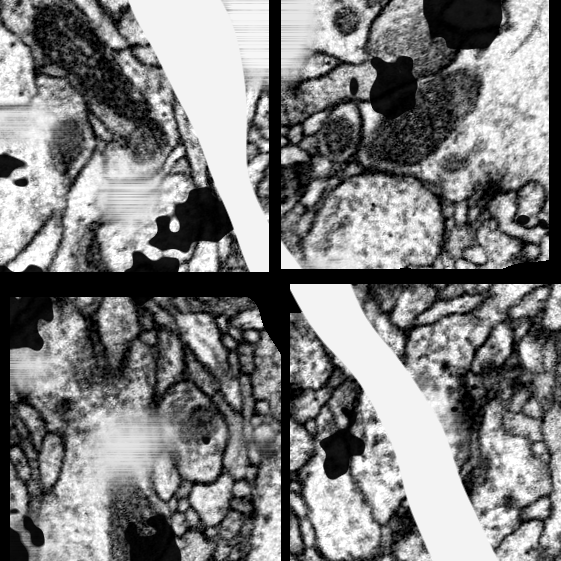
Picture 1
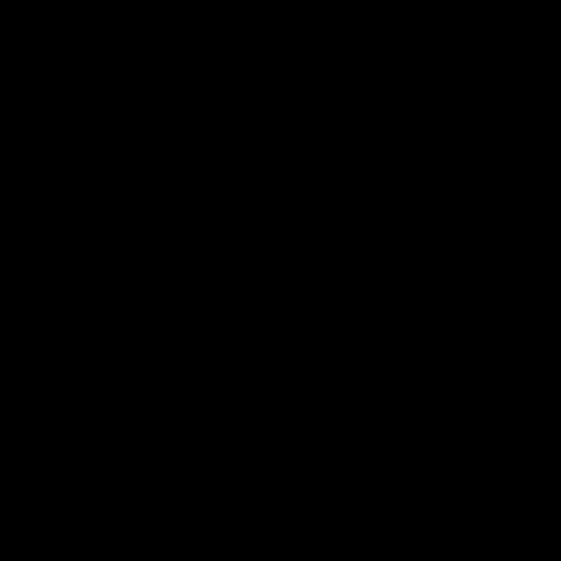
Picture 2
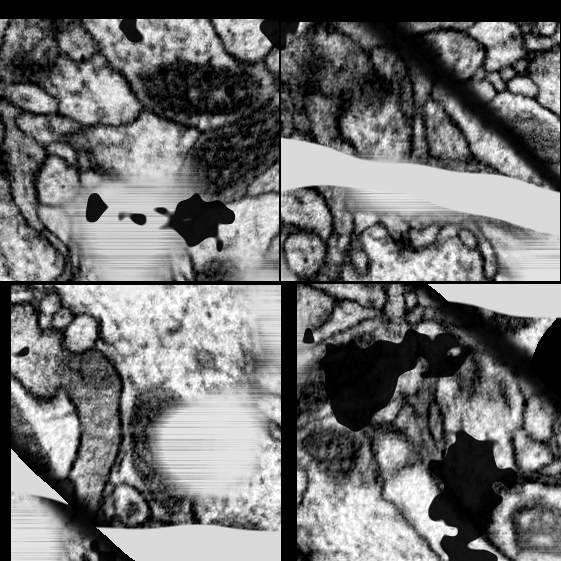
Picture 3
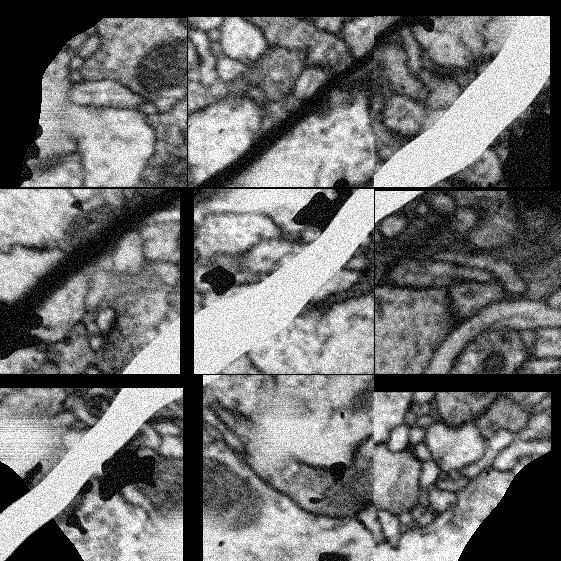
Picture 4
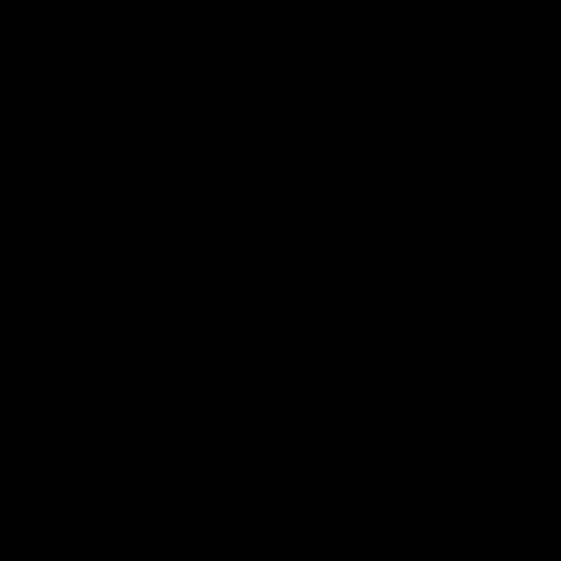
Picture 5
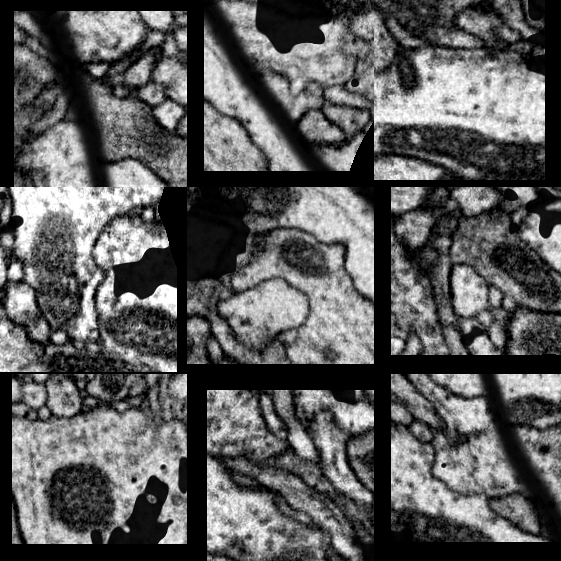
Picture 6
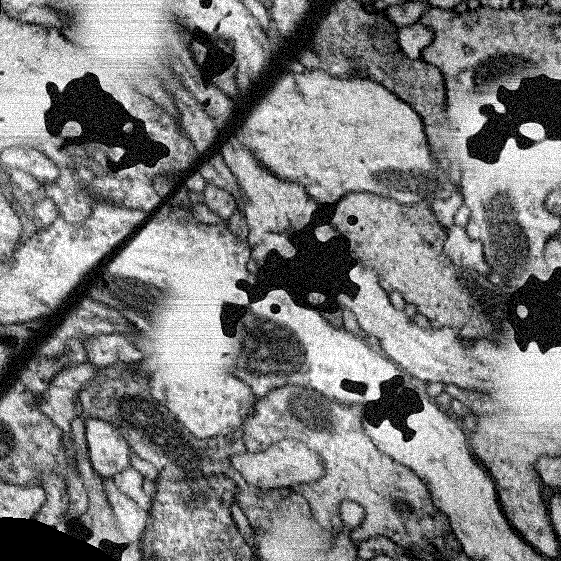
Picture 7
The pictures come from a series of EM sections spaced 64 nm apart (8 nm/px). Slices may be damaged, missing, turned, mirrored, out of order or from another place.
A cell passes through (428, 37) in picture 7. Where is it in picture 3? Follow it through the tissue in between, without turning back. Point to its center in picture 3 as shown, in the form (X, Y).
(82, 335)

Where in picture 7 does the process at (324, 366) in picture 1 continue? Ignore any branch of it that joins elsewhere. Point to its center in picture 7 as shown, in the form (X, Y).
(11, 438)

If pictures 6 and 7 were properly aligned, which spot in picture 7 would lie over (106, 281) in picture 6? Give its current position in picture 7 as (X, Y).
(553, 233)

